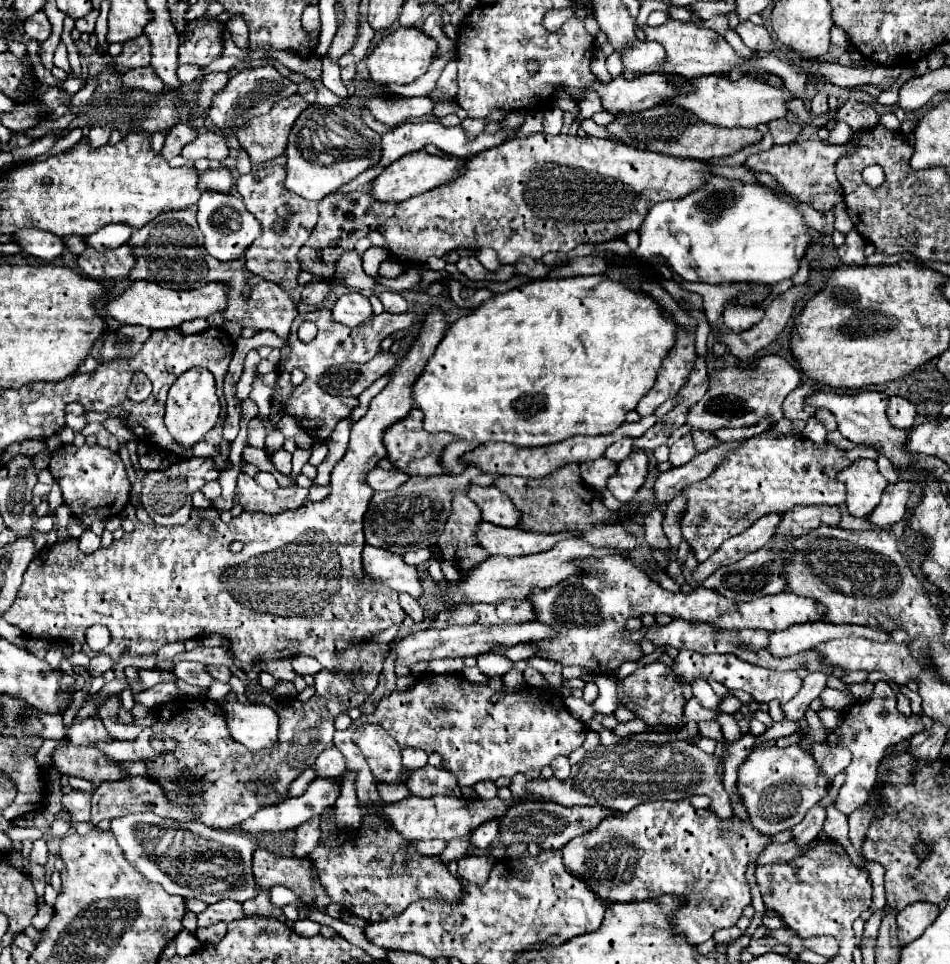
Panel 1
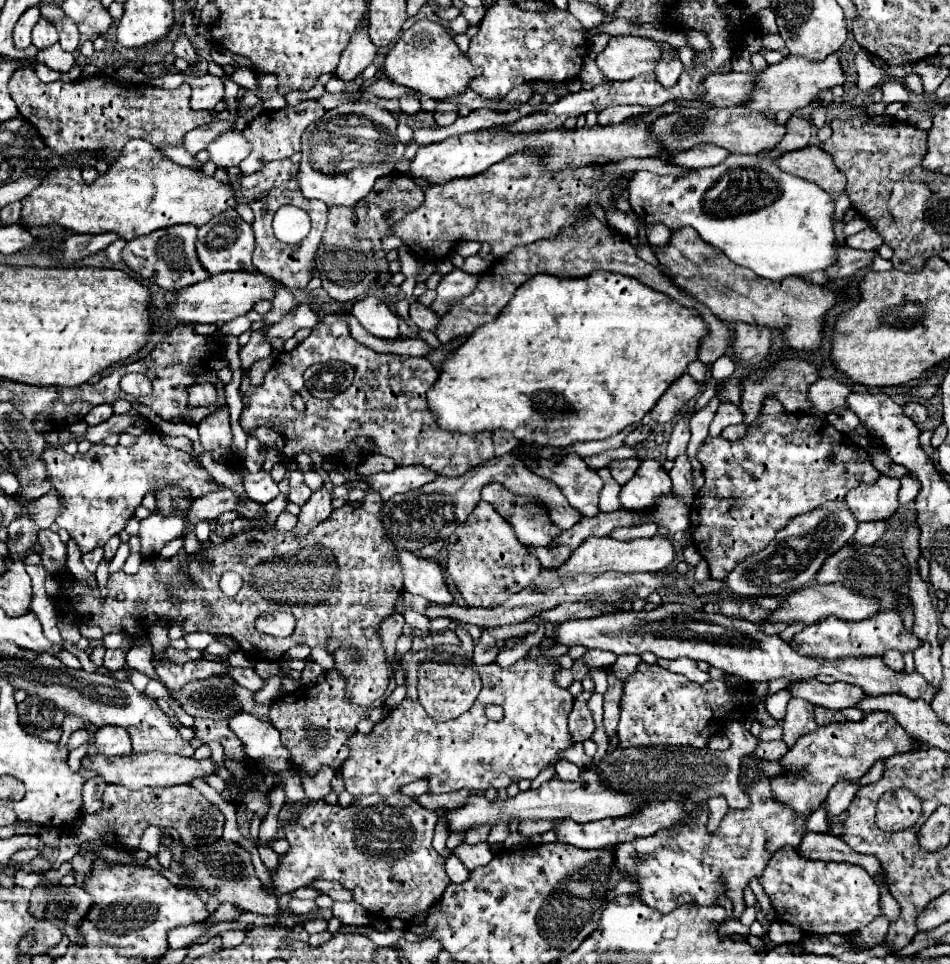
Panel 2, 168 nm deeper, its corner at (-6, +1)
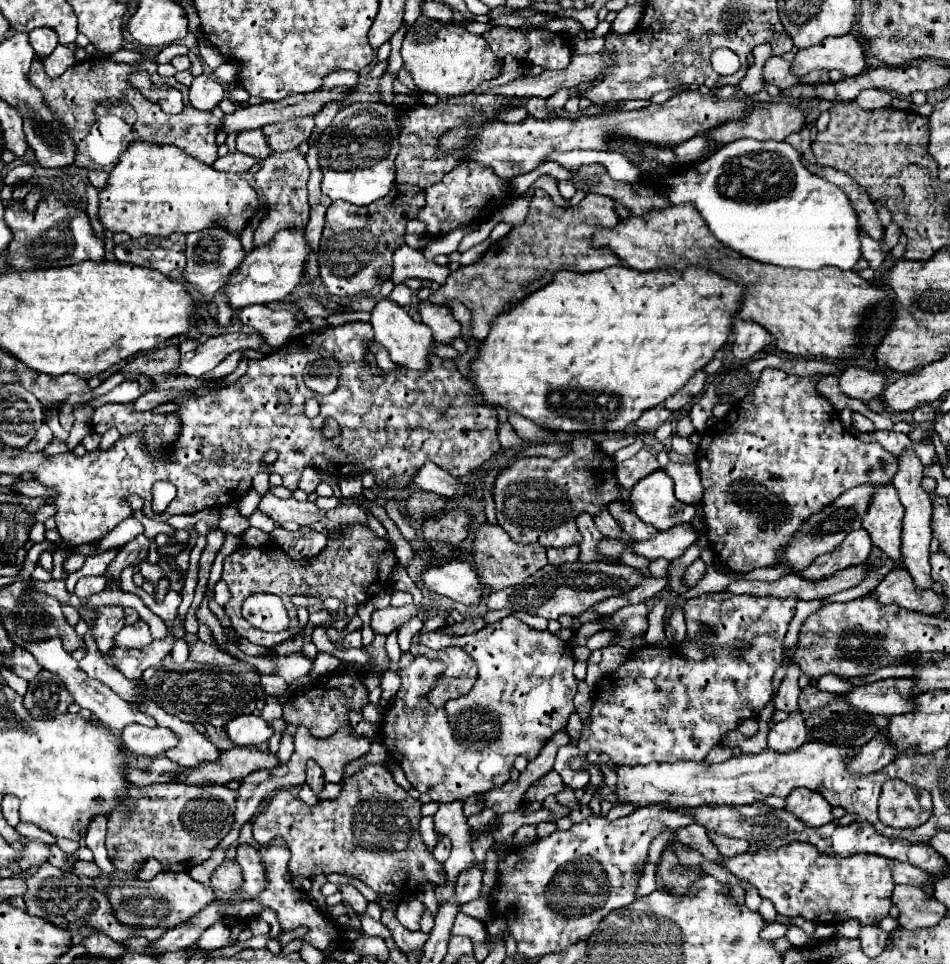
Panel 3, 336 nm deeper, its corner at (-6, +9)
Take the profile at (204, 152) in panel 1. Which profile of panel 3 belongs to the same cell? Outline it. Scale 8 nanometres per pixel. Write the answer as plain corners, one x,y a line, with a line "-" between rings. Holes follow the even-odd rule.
260,128
256,130
244,130
236,136
236,148
244,154
250,154
250,156
256,156
256,158
266,158
272,154
272,150
268,148
266,140
264,140
264,134

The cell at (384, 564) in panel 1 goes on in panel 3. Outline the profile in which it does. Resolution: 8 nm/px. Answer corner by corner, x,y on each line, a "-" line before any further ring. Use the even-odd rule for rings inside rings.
452,560
442,566
428,564
428,568
420,574
420,580
430,592
448,596
466,606
480,602
482,584
468,562

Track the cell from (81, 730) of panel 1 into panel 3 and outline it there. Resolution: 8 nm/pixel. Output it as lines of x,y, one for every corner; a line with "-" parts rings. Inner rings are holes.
128,724
118,738
128,752
152,758
176,746
176,736
168,728
148,728
142,724

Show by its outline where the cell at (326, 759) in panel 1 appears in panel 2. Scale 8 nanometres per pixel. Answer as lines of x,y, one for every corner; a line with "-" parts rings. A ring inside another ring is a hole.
324,766
322,770
318,770
316,774
306,774
304,770
300,770
298,772
300,774
300,778
302,778
302,786
304,786
304,790
306,790
306,796
308,796
308,800
322,800
330,790
332,790
332,786
330,786
330,780
334,778
334,770
332,768
328,768
328,766

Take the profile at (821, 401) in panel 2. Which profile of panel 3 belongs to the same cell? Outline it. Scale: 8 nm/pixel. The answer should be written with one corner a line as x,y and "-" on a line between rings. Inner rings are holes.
846,368
840,372
840,392
858,398
864,404
868,404
872,398
876,398
882,392
884,378
880,372
870,372
866,368

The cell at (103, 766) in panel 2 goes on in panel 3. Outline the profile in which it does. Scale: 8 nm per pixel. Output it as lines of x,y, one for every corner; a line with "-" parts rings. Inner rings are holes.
240,748
220,752
218,760
198,764
196,768
182,768
174,774
174,782
188,786
208,786
208,784
226,784
230,780
242,780
248,772
260,768
274,768
278,760
274,754
260,752
258,748

